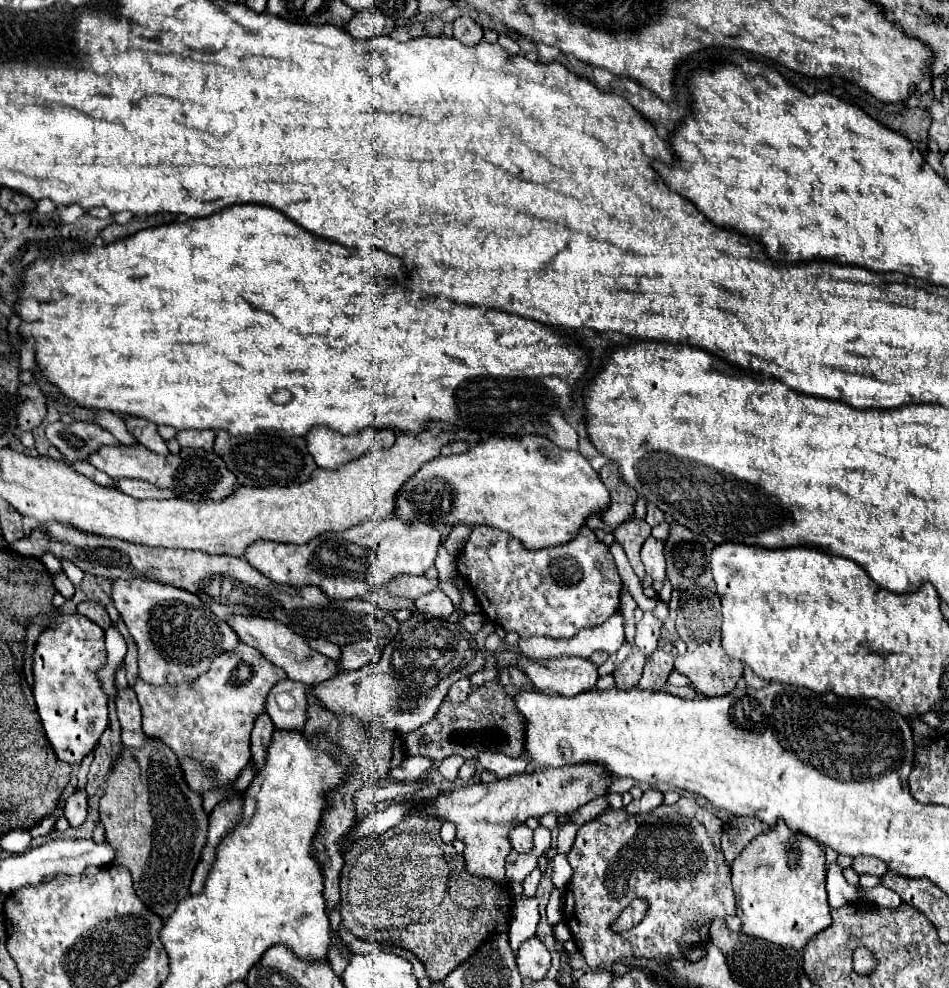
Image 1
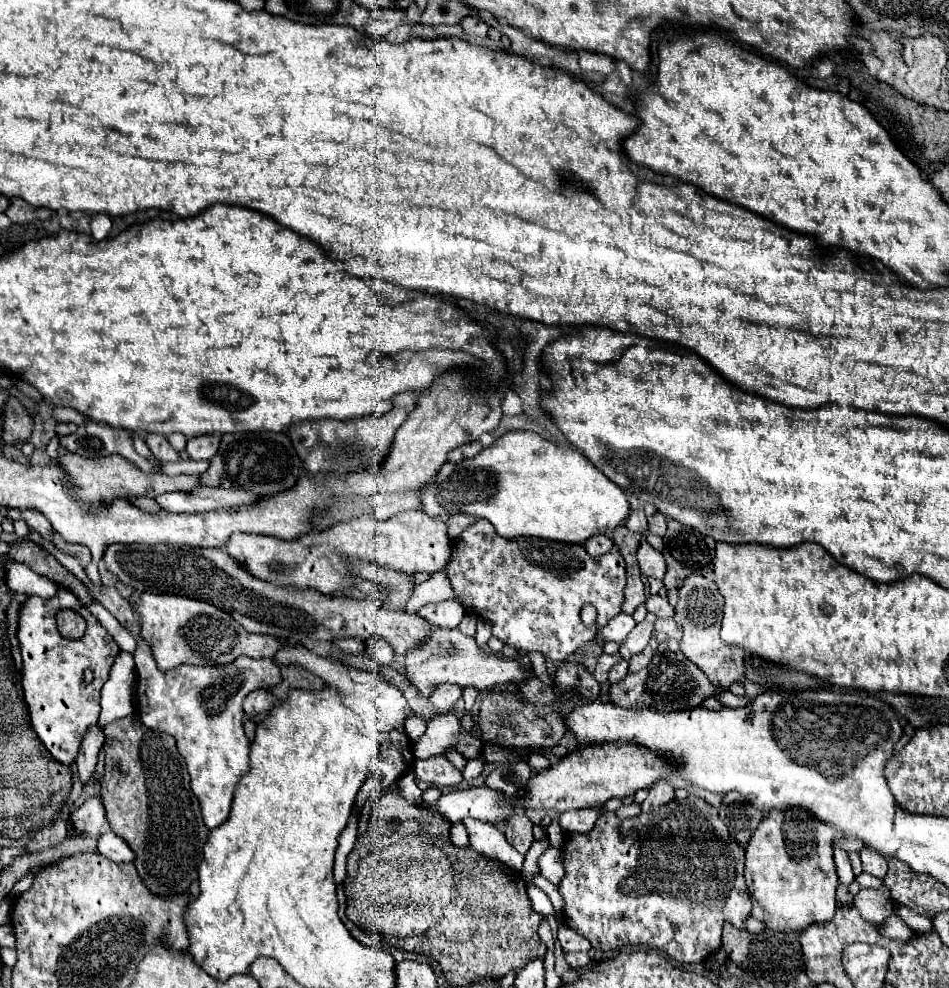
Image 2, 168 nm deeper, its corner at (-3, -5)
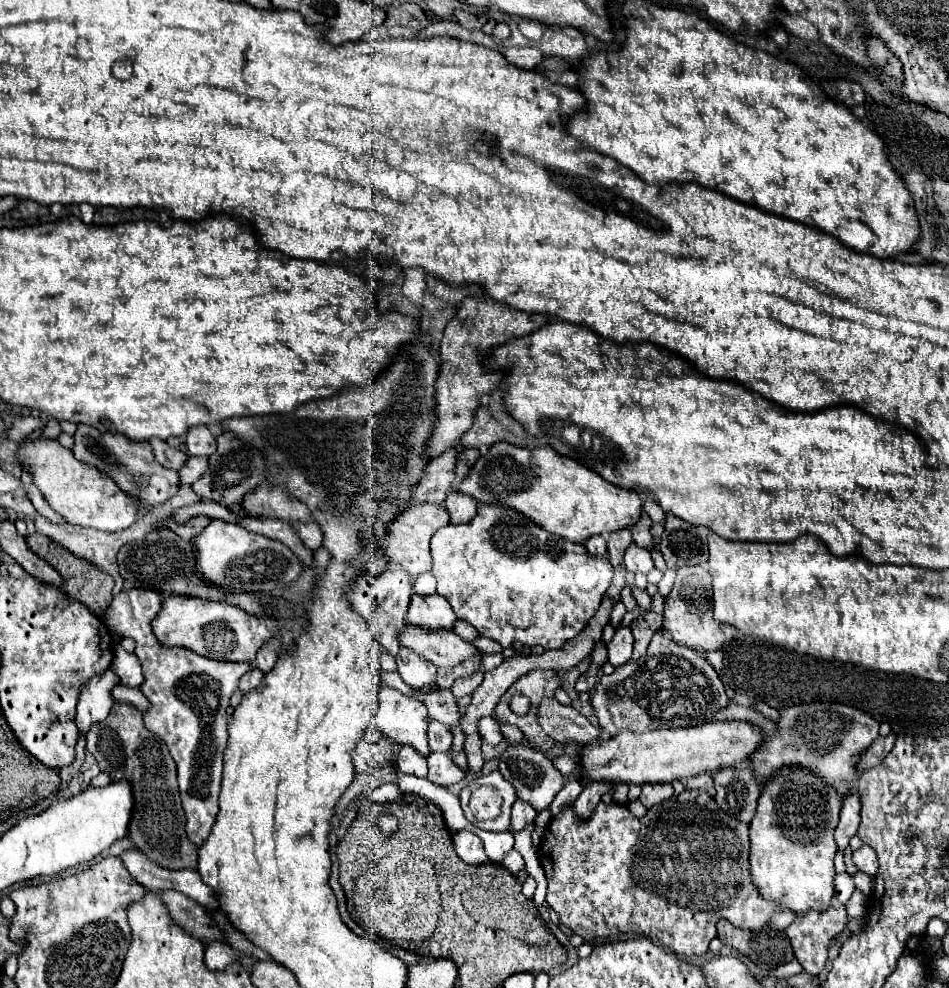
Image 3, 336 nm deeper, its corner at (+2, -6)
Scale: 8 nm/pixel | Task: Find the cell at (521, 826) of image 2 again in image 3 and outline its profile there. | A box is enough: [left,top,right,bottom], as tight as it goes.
[511,800,537,830]

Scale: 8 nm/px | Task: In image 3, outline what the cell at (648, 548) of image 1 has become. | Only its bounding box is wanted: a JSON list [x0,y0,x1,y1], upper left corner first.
[625,544,653,574]

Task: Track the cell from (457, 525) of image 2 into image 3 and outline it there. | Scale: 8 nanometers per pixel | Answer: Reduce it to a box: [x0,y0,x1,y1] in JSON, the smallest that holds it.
[445,492,477,524]

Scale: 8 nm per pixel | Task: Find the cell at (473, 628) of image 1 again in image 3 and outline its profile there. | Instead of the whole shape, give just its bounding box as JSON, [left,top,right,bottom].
[453,620,479,642]

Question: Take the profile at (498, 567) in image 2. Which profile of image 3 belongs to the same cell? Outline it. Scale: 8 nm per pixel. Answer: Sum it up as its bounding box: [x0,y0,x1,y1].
[431,504,613,650]

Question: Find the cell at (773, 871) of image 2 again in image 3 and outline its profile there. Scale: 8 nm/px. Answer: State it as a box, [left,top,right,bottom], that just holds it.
[749,766,843,914]

